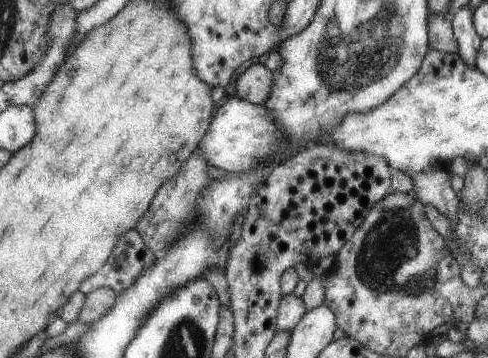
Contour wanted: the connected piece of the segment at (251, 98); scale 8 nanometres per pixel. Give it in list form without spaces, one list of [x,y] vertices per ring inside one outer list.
[[[262,61],[252,63],[236,79],[234,89],[238,98],[251,104],[263,104],[271,90],[272,72],[264,67]]]

